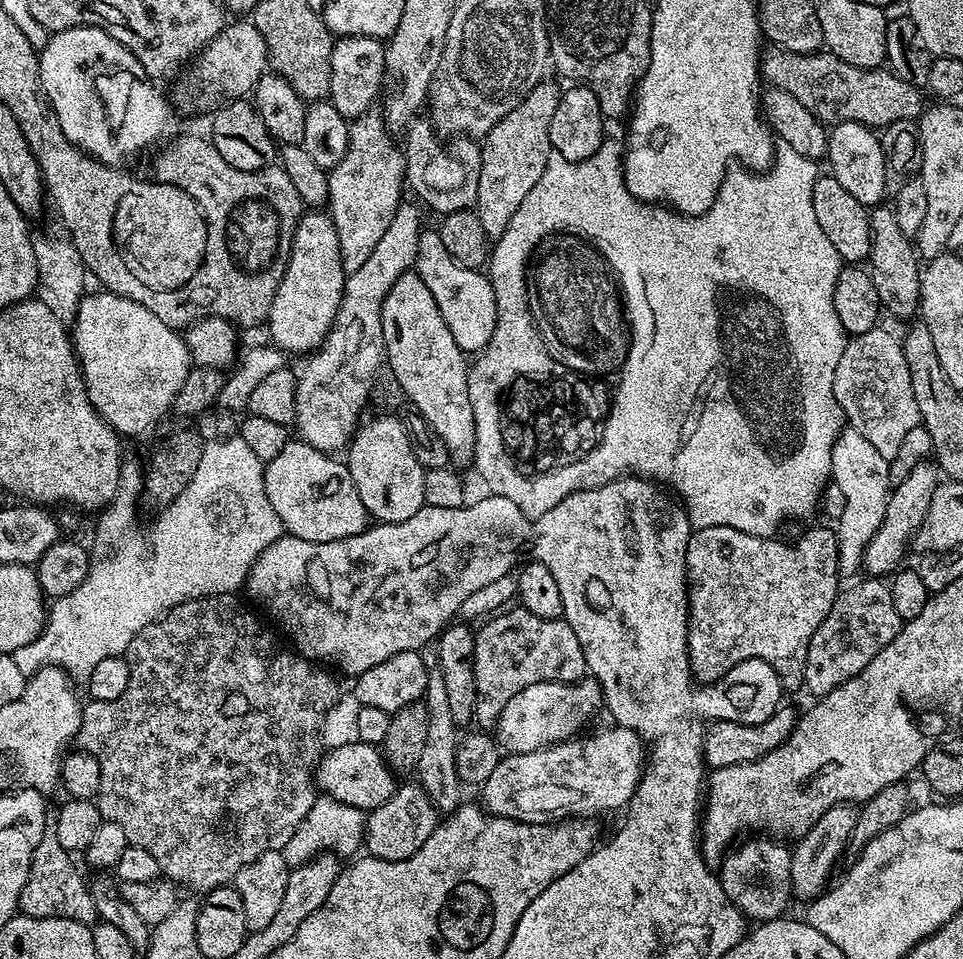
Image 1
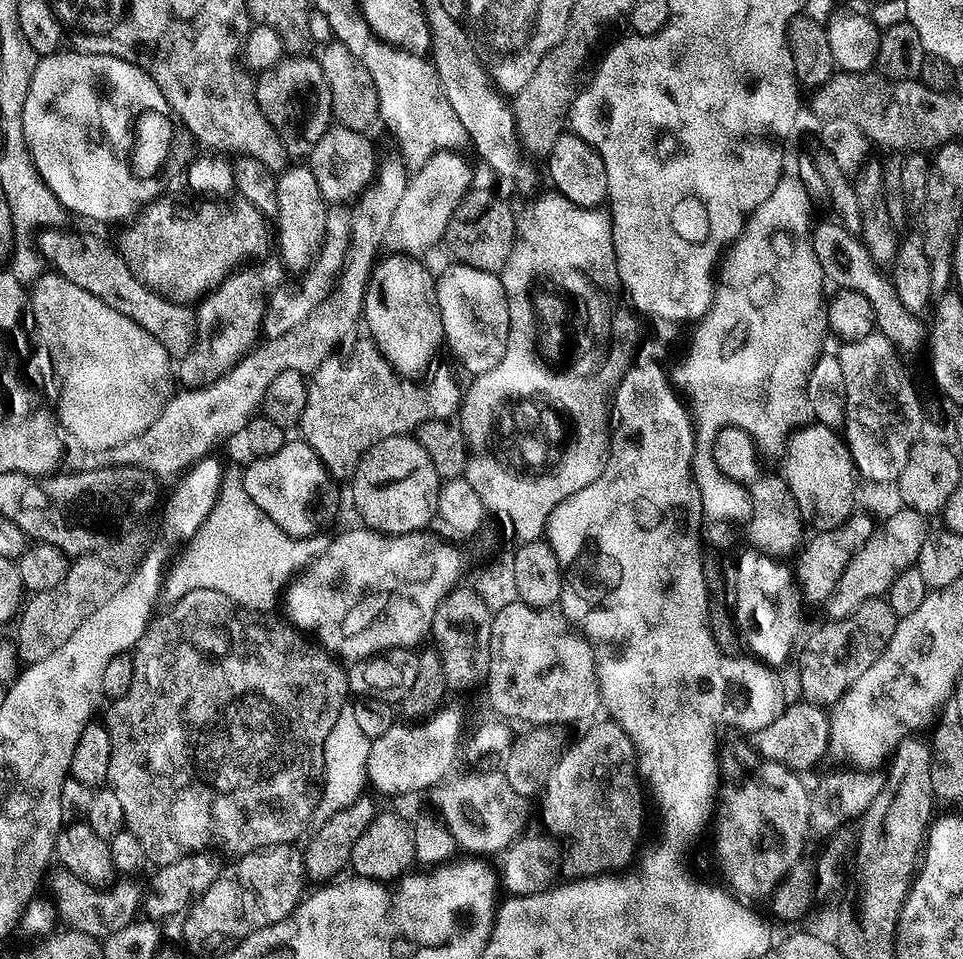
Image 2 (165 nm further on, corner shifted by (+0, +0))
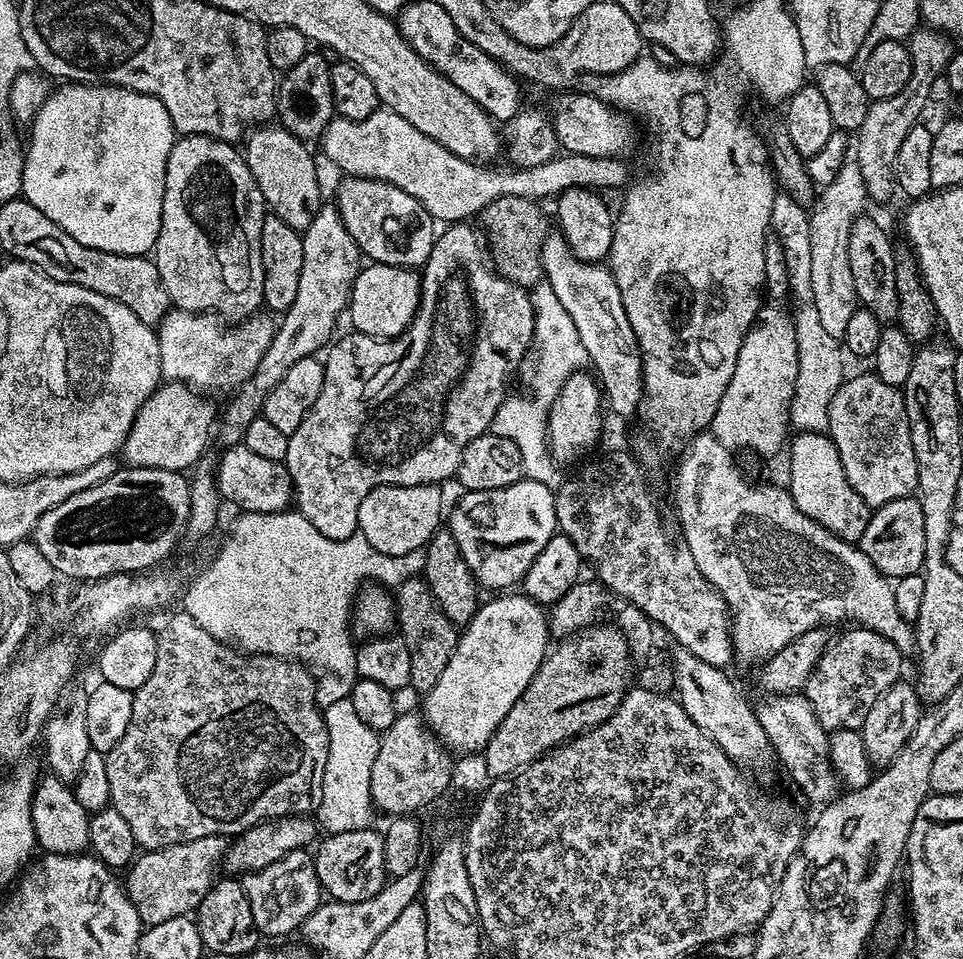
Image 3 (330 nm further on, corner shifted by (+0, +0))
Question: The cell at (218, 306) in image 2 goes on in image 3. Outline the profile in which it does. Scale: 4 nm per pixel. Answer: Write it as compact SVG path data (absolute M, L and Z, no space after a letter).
M181 135L177 139L166 162L162 222L154 259L168 299L179 311L212 313L225 321L239 322L259 313L264 302L262 226L266 205L248 163L232 148L235 147L229 141L216 140L213 136Z

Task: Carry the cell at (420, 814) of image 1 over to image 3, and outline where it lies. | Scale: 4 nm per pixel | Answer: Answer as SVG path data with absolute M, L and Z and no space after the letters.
M371 827L349 832L334 832L325 835L323 837L325 840L321 839L315 845L314 859L320 886L332 900L360 902L363 899L373 898L384 888L389 879L386 870L384 837L376 831L375 827Z

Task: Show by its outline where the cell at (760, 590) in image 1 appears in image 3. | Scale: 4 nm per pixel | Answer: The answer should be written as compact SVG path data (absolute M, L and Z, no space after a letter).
M915 495L903 496L875 509L866 526L866 534L862 534L858 546L889 578L899 578L920 572L924 566L926 526L919 499Z

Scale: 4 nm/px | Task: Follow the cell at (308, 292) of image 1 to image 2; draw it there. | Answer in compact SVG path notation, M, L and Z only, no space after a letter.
M289 166L279 173L276 176L276 197L278 214L274 217L274 238L278 240L280 256L290 267L303 270L320 253L328 229L330 206L322 198L322 190L318 190L318 178L314 178L311 168L307 166Z

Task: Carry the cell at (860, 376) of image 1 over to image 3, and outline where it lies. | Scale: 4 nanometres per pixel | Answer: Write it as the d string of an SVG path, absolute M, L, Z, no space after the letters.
M875 374L856 376L845 379L830 402L827 435L832 437L838 450L838 458L842 460L842 470L846 470L846 478L854 490L875 510L886 502L894 502L903 496L911 496L917 491L918 466L914 446L910 442L910 422L906 418L904 393L900 388L882 382Z

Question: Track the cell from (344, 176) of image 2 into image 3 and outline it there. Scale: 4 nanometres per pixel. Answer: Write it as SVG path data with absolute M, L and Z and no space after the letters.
M345 175L342 180L336 188L334 207L361 253L378 264L413 270L423 266L430 258L438 228L422 202L384 180L352 175Z

